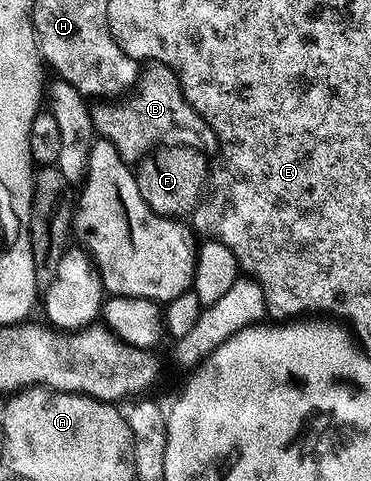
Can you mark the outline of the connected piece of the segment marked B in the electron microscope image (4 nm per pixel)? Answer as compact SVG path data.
M150 62L149 65L139 73L137 82L134 83L128 96L121 100L102 100L93 107L94 128L98 138L106 138L116 148L116 152L128 164L137 163L138 159L149 154L157 146L164 146L162 136L168 136L172 140L178 140L178 146L190 146L194 143L194 134L208 134L209 124L201 118L188 104L184 92L178 83L178 77L168 68L159 62Z

